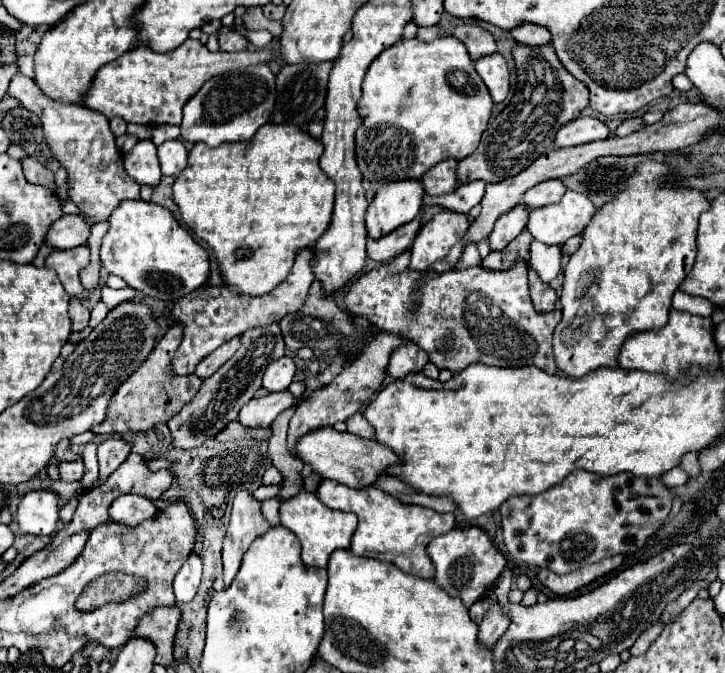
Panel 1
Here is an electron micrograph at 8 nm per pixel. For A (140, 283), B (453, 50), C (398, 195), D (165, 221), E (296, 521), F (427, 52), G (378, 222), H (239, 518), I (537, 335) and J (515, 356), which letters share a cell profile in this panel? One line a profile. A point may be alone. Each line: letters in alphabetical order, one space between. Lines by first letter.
A D
B F
C G
E
H
I J

